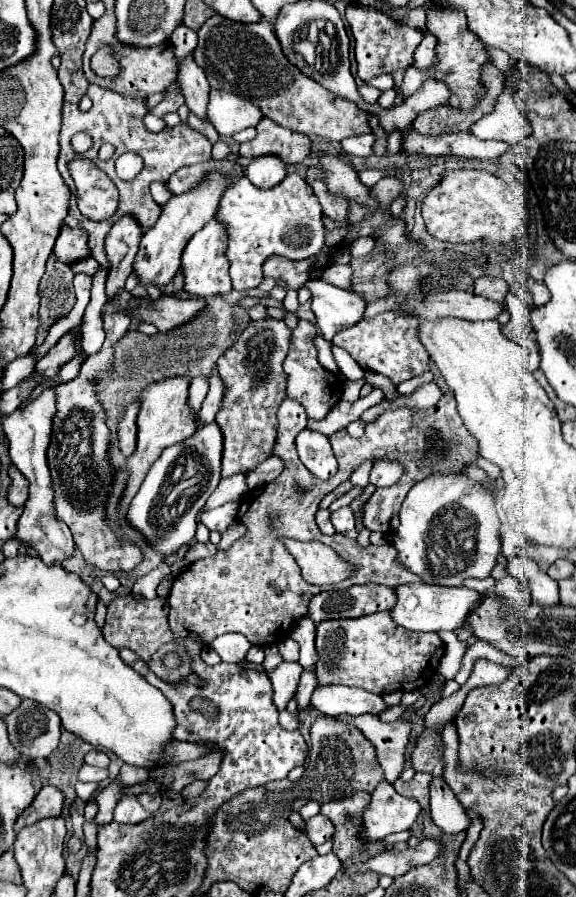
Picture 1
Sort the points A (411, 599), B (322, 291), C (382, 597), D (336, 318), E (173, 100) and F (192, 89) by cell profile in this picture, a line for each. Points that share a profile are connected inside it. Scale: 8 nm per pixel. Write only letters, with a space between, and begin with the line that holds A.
A
B D
C
E
F

